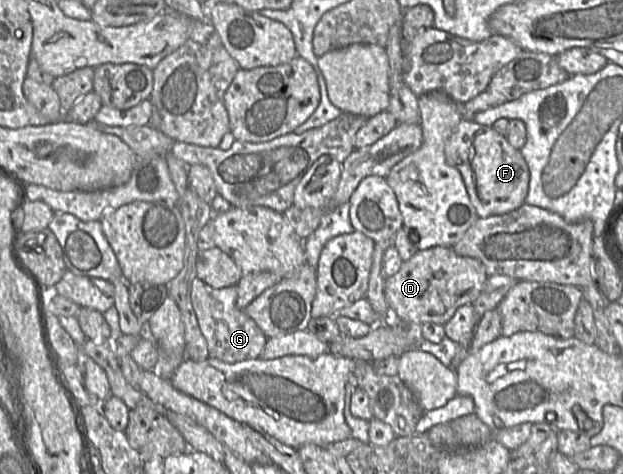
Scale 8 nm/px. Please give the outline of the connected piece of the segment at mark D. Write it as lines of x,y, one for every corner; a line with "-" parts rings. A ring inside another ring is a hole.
433,246
418,250
410,259
403,261
400,269
385,278
384,294
388,303
392,321
421,325
426,322
444,325
456,310
466,304
473,304
479,296
488,275
484,265
476,258
460,256
451,246

